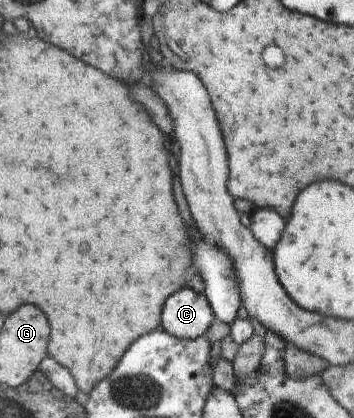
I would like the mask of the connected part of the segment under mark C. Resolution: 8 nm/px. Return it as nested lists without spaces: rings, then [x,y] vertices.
[[[189,286],[179,289],[163,304],[163,329],[176,337],[194,339],[206,336],[213,322],[214,309],[206,296],[195,294]]]

